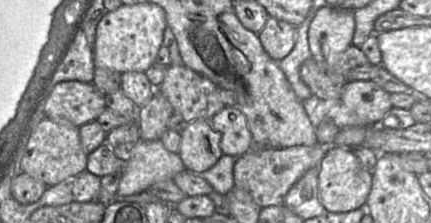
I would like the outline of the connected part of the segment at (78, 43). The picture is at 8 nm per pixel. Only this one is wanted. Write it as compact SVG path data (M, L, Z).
M79 30L64 61L45 91L45 97L50 94L55 85L63 81L92 83L95 69L93 47L88 43L84 30Z

